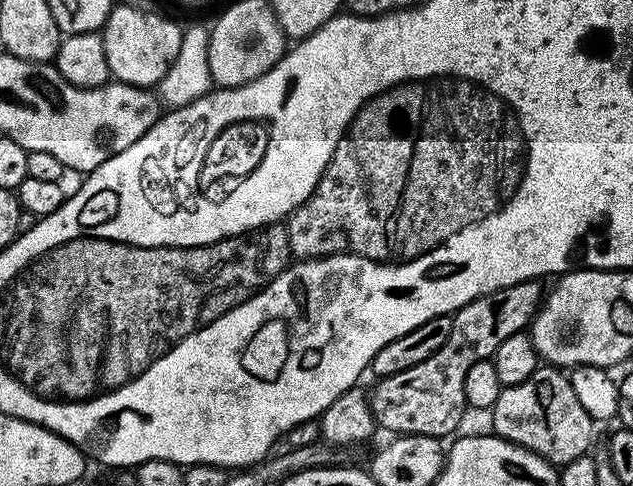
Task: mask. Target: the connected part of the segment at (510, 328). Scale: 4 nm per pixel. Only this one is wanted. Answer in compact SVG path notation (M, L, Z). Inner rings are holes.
M537 280L511 284L502 290L496 290L490 294L479 296L471 300L463 309L452 315L451 336L447 336L447 344L439 348L423 364L415 364L415 367L404 369L403 372L394 374L391 377L380 379L377 387L369 394L369 405L373 408L373 416L378 427L391 431L391 434L421 434L431 435L436 438L456 430L461 418L467 411L465 400L465 381L467 380L467 368L471 364L492 359L493 354L507 340L507 336L515 336L522 333L532 323L537 307L543 301L542 283Z

